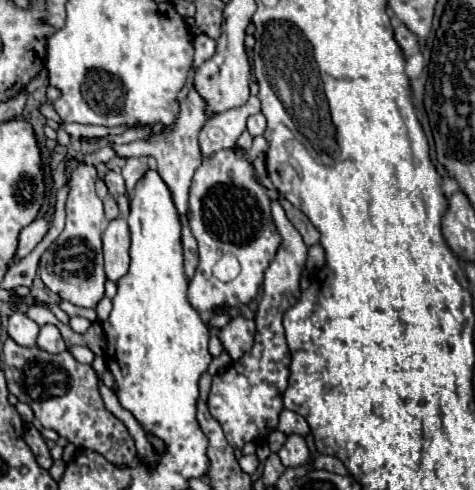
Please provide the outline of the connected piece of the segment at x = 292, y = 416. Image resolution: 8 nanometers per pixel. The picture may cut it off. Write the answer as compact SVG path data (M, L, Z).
M283 410L279 414L279 428L285 434L299 434L299 436L307 436L309 434L309 426L303 420L303 416L299 416L297 412L291 410Z

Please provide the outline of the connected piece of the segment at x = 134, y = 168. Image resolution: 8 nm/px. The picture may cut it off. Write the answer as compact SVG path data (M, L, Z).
M129 158L127 164L123 166L123 178L125 178L125 192L127 196L133 194L133 188L135 188L135 182L145 174L145 170L149 168L149 160L147 158Z

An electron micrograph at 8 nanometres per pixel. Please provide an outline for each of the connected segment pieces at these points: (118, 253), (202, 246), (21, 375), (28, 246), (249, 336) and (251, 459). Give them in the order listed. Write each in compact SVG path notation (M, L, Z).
M119 216L107 224L103 232L103 254L105 274L117 282L129 270L129 226L125 218Z
M241 148L219 150L203 158L189 188L187 210L189 228L199 242L199 266L189 284L189 302L195 310L215 312L219 308L233 308L257 296L263 274L281 244L271 218L271 200L279 198L279 190L269 190L255 180L255 170L243 158Z
M7 338L3 344L3 372L9 392L17 396L19 402L31 406L43 428L55 430L77 448L99 452L113 464L135 464L135 442L125 424L105 408L99 394L99 376L91 364L77 362L69 350L49 354L39 346L23 348Z
M45 216L37 218L33 224L29 224L27 228L23 228L23 230L21 230L21 236L19 236L19 248L17 248L15 262L17 262L19 258L27 256L27 254L43 240L43 236L47 234L49 228L51 228L51 222L49 222Z
M243 316L233 318L233 320L231 320L225 328L221 328L221 332L219 332L219 340L223 342L225 350L229 352L229 356L231 356L233 360L239 360L245 352L251 350L253 336L255 336L255 322L243 318Z
M243 454L243 456L239 458L239 466L241 466L243 472L255 474L255 470L257 470L257 466L259 466L259 460L257 460L255 454Z

